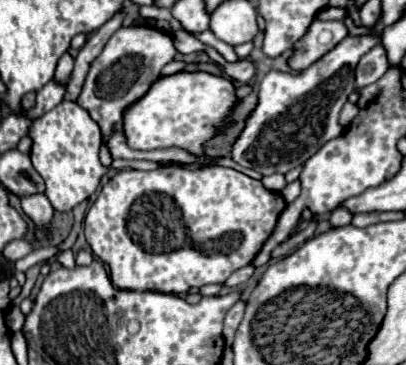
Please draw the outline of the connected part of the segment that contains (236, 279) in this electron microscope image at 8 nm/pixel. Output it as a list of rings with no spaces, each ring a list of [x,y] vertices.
[[[245,265],[243,269],[237,269],[237,271],[225,281],[225,285],[227,285],[227,287],[237,287],[237,285],[241,285],[241,283],[245,283],[245,281],[253,275],[253,271],[255,271],[253,265]]]

